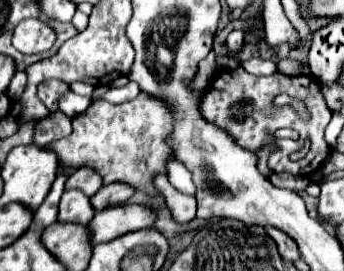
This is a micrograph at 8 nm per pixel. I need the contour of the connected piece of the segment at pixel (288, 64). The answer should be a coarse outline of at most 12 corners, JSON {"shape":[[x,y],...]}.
{"shape":[[292,59],[278,61],[284,75],[300,75],[300,63]]}

